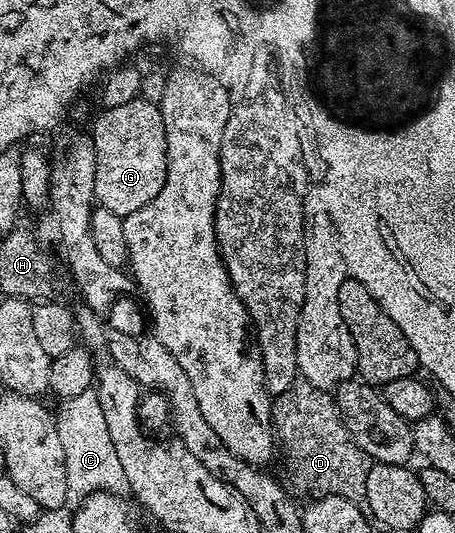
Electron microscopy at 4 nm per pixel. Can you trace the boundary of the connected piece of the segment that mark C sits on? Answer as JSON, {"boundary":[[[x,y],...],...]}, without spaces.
{"boundary":[[[96,389],[64,399],[60,405],[61,411],[58,409],[55,417],[67,464],[67,488],[70,499],[84,500],[91,494],[102,492],[124,495],[127,487],[123,467],[119,465],[115,444],[111,444],[111,435],[107,433],[107,419],[103,416]]]}

